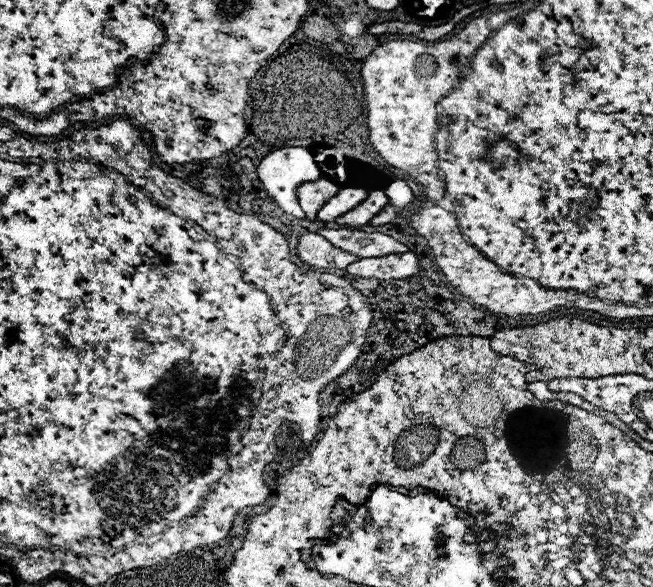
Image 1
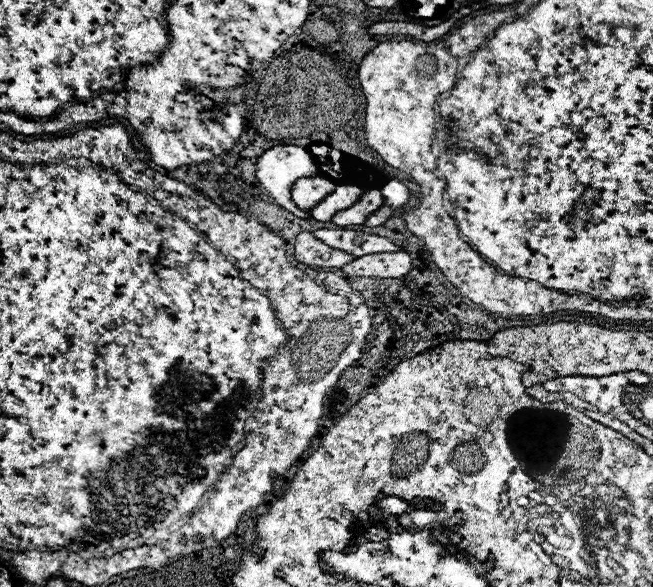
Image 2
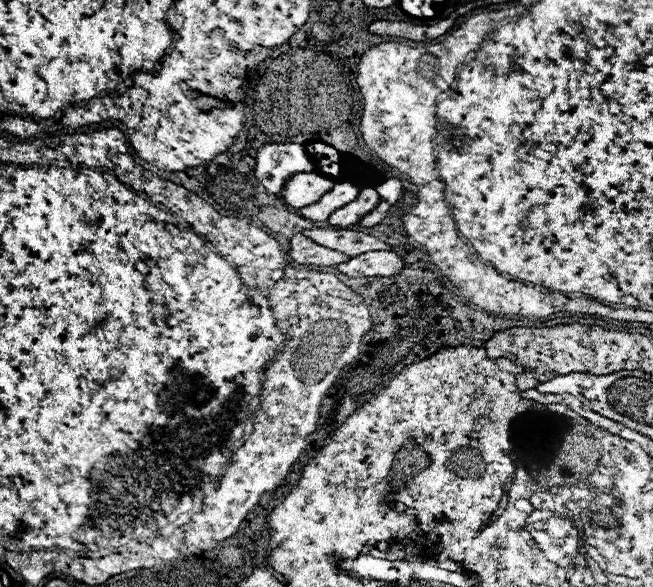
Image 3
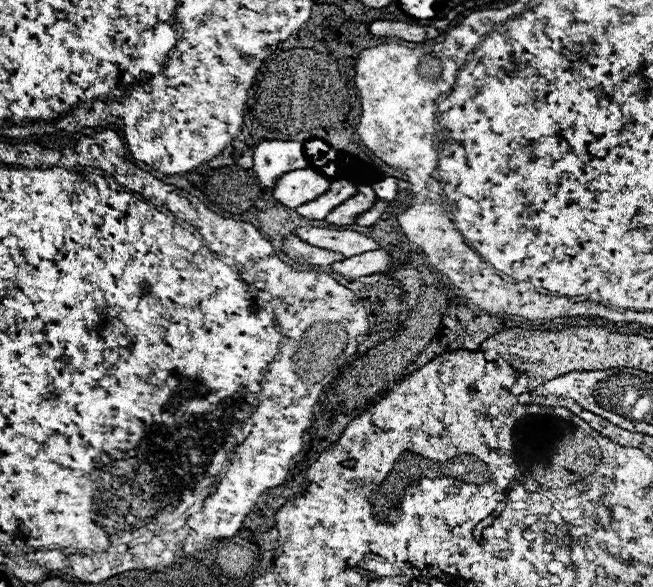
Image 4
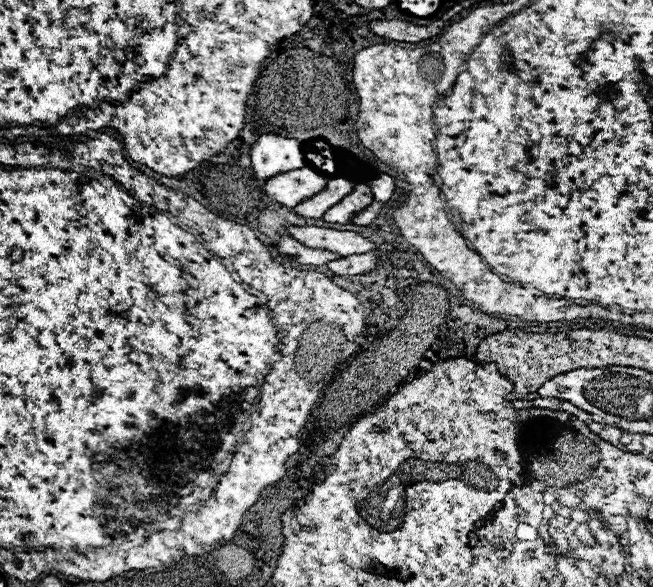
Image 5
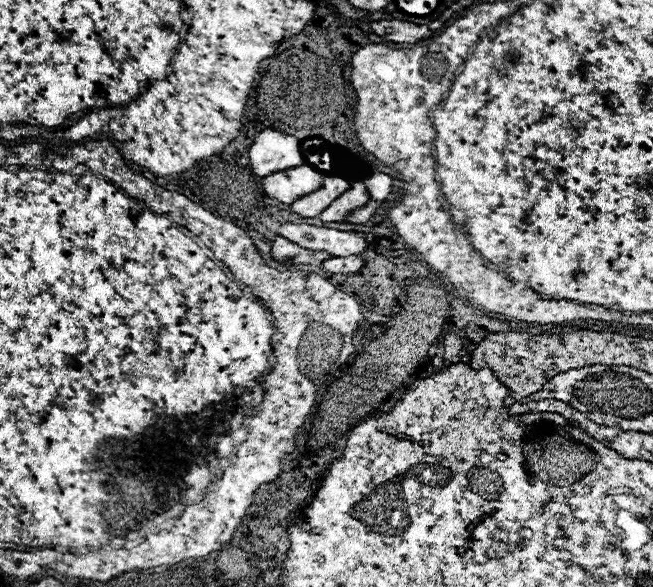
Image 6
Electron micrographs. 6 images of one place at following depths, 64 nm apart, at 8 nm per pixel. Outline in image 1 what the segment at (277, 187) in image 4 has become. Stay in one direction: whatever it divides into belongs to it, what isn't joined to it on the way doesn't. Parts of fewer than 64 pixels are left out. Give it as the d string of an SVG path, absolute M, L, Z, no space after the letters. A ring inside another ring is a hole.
M318 178L314 182L304 182L298 186L296 196L298 196L298 204L302 206L302 210L306 212L306 218L316 220L316 212L318 208L330 200L330 196L334 196L334 192L338 192L338 186L328 180L328 178Z

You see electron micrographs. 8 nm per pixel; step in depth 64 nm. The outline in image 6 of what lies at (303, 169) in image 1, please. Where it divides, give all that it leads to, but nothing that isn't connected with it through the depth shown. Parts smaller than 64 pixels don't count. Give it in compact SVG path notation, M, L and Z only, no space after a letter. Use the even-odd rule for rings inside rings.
M272 128L258 132L248 156L256 176L268 176L272 172L294 168L304 162L300 154L300 140Z

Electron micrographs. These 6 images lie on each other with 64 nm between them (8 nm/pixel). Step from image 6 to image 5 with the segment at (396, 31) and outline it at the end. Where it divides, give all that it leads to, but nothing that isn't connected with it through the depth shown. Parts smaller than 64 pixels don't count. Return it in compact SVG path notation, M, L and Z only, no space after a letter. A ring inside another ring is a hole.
M374 20L370 24L370 30L376 36L384 36L388 40L398 40L398 42L422 42L432 38L430 26L416 26L404 20Z

